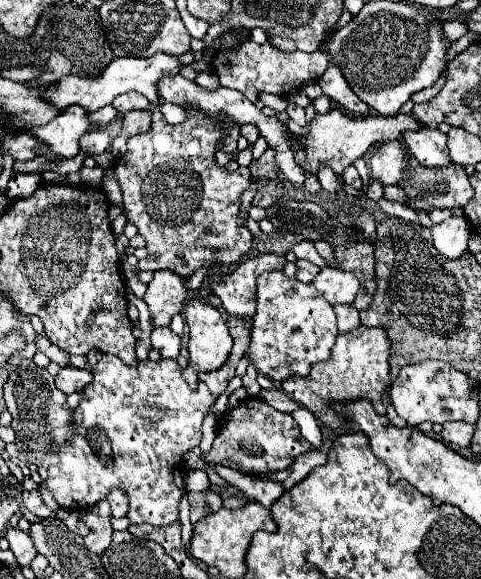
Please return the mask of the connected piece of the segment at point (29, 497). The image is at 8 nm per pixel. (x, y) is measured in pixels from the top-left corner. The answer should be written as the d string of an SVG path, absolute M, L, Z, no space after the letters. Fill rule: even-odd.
M24 491L24 495L18 495L18 501L22 501L22 505L24 505L30 513L34 513L34 515L38 515L38 517L42 517L42 519L48 519L48 517L54 515L54 513L42 503L40 491L32 491L32 493Z

